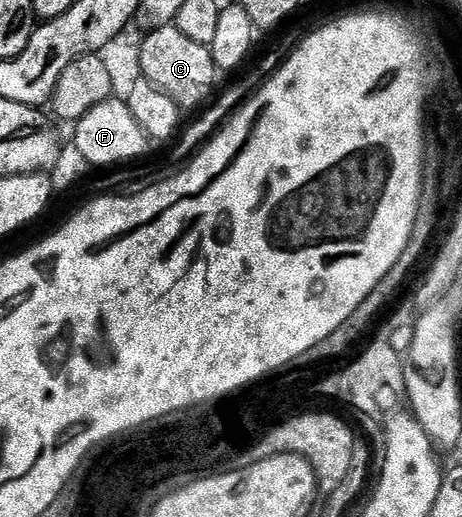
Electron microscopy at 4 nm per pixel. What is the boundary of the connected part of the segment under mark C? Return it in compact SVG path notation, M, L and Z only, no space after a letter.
M171 23L151 29L141 38L140 63L142 75L150 80L157 89L162 89L183 110L194 109L201 101L211 100L210 92L214 89L214 80L220 76L220 70L210 54L209 45L201 45L188 39L177 24Z

